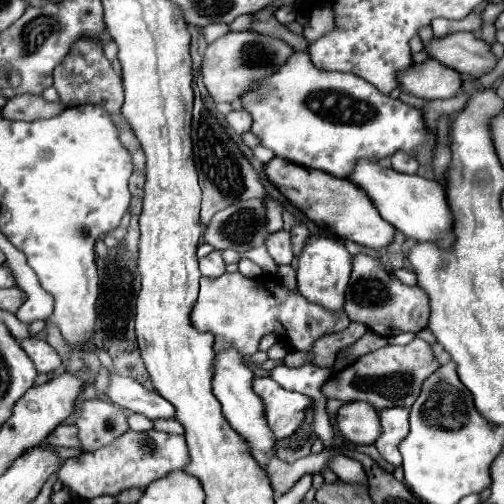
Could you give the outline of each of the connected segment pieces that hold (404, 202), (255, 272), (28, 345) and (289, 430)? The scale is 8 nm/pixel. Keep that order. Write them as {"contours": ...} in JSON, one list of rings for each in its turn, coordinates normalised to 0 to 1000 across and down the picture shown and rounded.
{"contours":[[[[710,321],[702,333],[702,345],[694,345],[694,357],[710,365],[742,409],[750,413],[754,429],[786,456],[794,456],[806,472],[817,472],[825,480],[861,480],[873,492],[893,492],[901,480],[901,456],[897,456],[897,421],[885,401],[885,381],[865,357],[849,357],[837,349],[813,349],[798,341],[782,341],[778,333],[758,333],[750,321]]],[[[482,512],[472,520],[474,540],[492,552],[508,552],[520,544],[520,536],[500,520],[500,516]]],[[[83,667],[48,671],[48,675],[40,675],[40,687],[56,702],[56,710],[67,718],[67,726],[79,742],[103,742],[123,722],[115,698]]],[[[504,750],[500,774],[524,802],[524,825],[544,873],[579,865],[591,853],[591,841],[599,841],[603,817],[615,806],[615,790],[563,774],[540,750]]]]}

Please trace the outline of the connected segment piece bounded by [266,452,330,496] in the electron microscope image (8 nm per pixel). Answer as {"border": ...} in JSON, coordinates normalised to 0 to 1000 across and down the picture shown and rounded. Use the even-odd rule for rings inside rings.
{"border":[[[635,897],[635,901],[615,901],[607,909],[591,909],[583,917],[560,917],[552,909],[540,909],[532,921],[528,921],[528,937],[532,937],[532,948],[540,956],[540,968],[552,984],[567,980],[583,956],[591,956],[595,944],[603,940],[623,940],[623,937],[635,937],[643,929],[651,929],[651,897]]]}

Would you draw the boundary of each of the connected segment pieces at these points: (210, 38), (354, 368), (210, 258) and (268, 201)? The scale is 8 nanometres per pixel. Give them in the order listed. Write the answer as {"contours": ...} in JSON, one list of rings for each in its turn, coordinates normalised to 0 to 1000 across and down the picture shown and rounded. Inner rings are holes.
{"contours":[[[[425,48],[425,52],[409,52],[409,56],[405,56],[405,71],[409,71],[409,83],[413,83],[413,87],[425,83],[425,79],[433,79],[437,71],[452,67],[452,63],[456,63],[452,52],[433,52],[433,48]]],[[[821,671],[806,687],[762,687],[758,694],[746,694],[746,698],[734,698],[734,702],[710,710],[702,722],[659,742],[639,762],[639,782],[647,794],[659,794],[659,790],[683,794],[683,798],[726,794],[746,813],[762,813],[762,810],[778,810],[778,806],[813,810],[833,782],[837,754],[845,754],[853,746],[853,738],[861,738],[869,726],[873,722],[857,706],[853,683],[833,671]]],[[[425,496],[409,512],[401,512],[397,516],[397,540],[401,540],[401,548],[417,548],[417,552],[440,548],[448,540],[448,524],[440,516],[440,500]]],[[[532,385],[524,389],[524,409],[532,421],[532,440],[528,440],[532,460],[560,456],[560,409],[548,397],[540,397]]]]}

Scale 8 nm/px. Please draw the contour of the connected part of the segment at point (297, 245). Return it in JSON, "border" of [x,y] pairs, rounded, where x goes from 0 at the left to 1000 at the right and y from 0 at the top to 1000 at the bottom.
{"border":[[[583,444],[583,448],[579,448],[579,456],[575,456],[575,468],[579,468],[579,500],[583,500],[587,508],[599,500],[599,488],[603,488],[611,464],[615,464],[615,460],[611,460],[607,444]]]}

